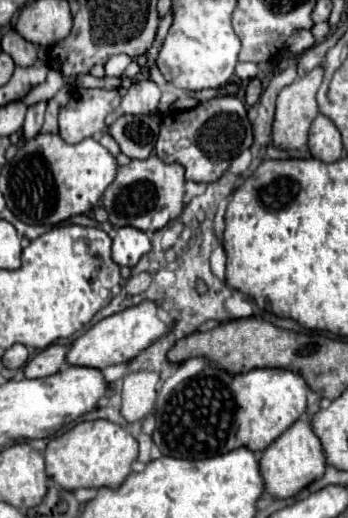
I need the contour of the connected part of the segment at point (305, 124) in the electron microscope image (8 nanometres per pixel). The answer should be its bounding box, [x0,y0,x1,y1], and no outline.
[272,67,322,151]

